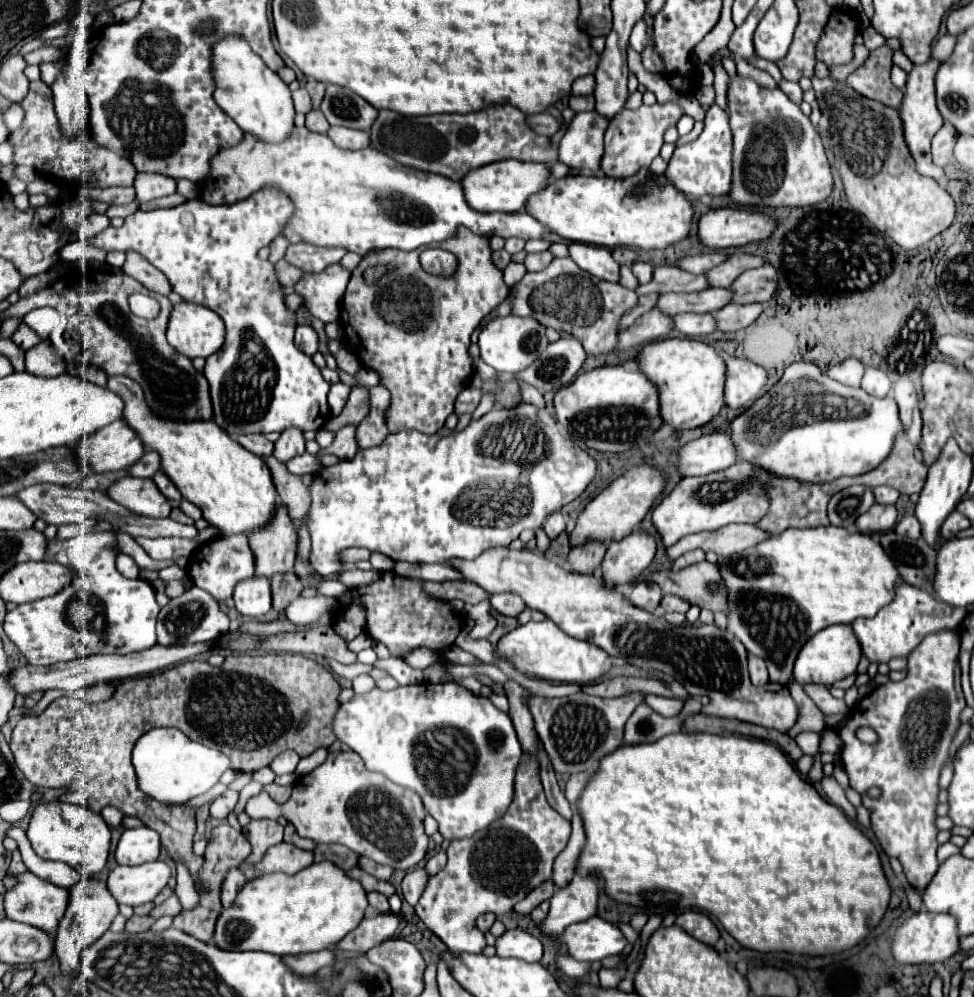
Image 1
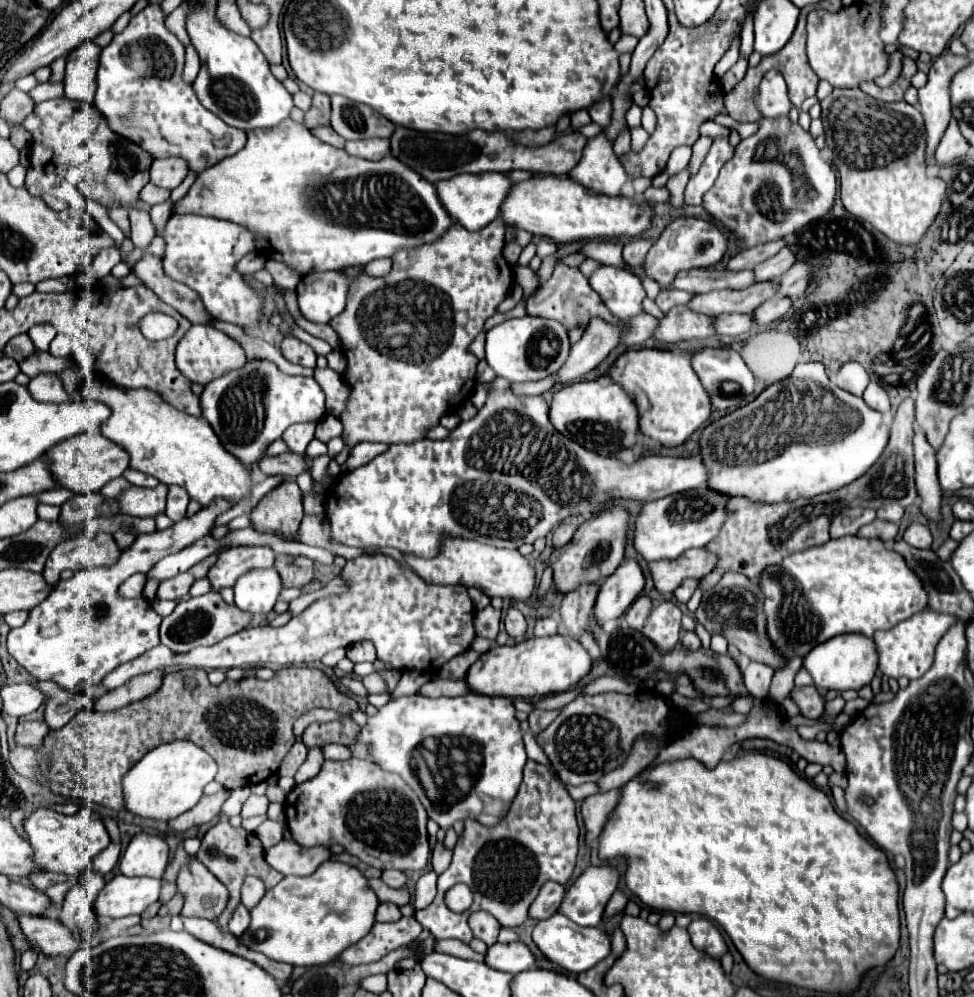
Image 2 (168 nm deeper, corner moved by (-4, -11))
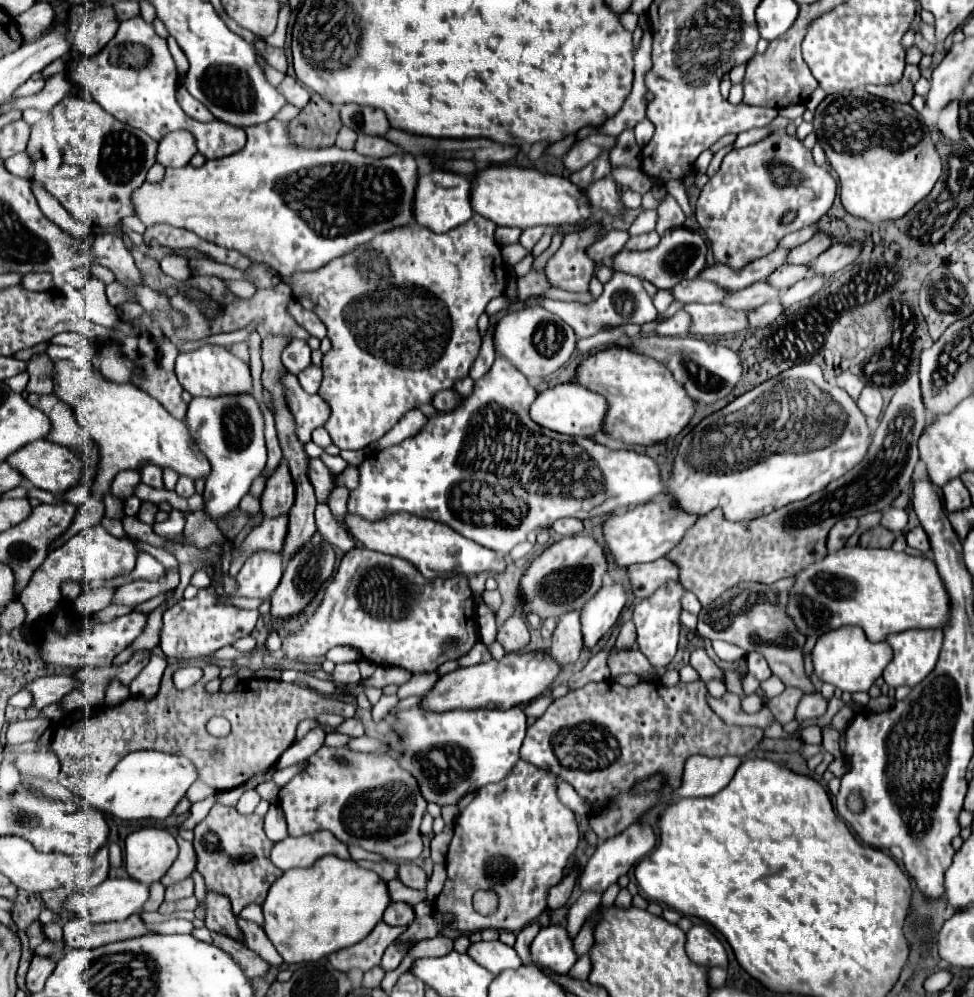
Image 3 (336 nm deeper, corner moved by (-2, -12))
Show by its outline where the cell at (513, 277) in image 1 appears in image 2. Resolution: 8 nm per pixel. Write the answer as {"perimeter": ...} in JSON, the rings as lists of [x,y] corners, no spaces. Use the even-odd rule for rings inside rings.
{"perimeter":[[[513,285],[511,287],[511,291],[509,291],[509,295],[507,295],[507,299],[499,305],[499,309],[497,309],[497,313],[507,313],[507,311],[511,311],[517,303],[519,303],[519,299],[521,299],[521,287],[519,285]]]}

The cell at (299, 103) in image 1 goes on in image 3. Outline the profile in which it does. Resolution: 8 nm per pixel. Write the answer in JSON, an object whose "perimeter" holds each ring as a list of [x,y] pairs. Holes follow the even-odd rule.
{"perimeter":[[[287,76],[279,86],[277,86],[277,90],[287,98],[287,102],[291,102],[291,104],[295,104],[295,106],[299,106],[299,108],[303,108],[307,102],[309,102],[309,98],[311,98],[311,94],[307,92],[307,88],[305,86],[301,86],[295,78],[291,78],[291,76]]]}

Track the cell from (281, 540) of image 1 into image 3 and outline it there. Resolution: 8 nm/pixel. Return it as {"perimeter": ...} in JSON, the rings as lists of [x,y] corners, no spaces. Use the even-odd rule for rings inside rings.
{"perimeter":[[[281,462],[281,466],[269,476],[265,490],[261,494],[261,514],[263,518],[289,514],[295,502],[295,484],[289,474],[289,466]]]}

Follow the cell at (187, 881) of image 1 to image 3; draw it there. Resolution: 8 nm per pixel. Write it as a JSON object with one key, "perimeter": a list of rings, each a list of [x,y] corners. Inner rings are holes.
{"perimeter":[[[195,928],[191,934],[197,940],[215,944],[215,946],[223,948],[225,952],[229,952],[237,960],[237,964],[245,970],[245,974],[249,978],[263,978],[271,968],[263,958],[259,958],[259,954],[255,954],[247,944],[243,944],[243,942],[239,942],[235,938],[229,938],[229,936],[223,936],[223,934],[215,934],[213,930],[207,930],[207,928]]]}

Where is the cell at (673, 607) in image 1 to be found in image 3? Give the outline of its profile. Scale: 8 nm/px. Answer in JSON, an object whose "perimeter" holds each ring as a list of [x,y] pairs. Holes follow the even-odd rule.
{"perimeter":[[[669,582],[665,586],[661,586],[653,596],[645,598],[643,602],[639,602],[633,610],[633,622],[637,626],[637,642],[639,642],[639,650],[647,656],[647,660],[651,662],[651,672],[647,676],[641,676],[641,682],[651,680],[651,674],[659,674],[675,656],[677,652],[677,640],[679,640],[679,614],[681,614],[681,596],[683,596],[685,588],[681,584]]]}

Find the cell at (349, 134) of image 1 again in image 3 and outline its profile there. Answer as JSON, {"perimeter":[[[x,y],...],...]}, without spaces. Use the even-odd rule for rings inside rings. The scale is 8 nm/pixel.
{"perimeter":[[[359,134],[357,142],[355,142],[355,150],[363,156],[373,156],[373,158],[385,158],[397,152],[397,146],[381,136],[365,136]]]}

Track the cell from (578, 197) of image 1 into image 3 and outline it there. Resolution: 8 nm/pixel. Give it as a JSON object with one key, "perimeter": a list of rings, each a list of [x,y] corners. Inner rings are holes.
{"perimeter":[[[489,166],[481,170],[471,190],[471,206],[477,214],[493,220],[497,226],[511,226],[521,230],[533,226],[569,228],[579,226],[593,216],[587,196],[567,178],[517,166]]]}

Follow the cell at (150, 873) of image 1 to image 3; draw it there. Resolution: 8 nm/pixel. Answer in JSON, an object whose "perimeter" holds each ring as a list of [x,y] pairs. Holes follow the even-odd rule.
{"perimeter":[[[107,878],[105,882],[101,882],[93,890],[77,892],[77,894],[69,896],[65,902],[65,908],[75,912],[79,918],[97,924],[97,922],[125,920],[125,918],[137,914],[141,910],[141,906],[147,902],[147,898],[149,898],[149,886],[147,884],[141,884],[133,878],[111,878],[111,880]]]}

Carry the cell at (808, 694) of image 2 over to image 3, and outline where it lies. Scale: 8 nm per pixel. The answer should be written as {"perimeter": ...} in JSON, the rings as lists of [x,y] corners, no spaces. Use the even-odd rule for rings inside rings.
{"perimeter":[[[785,688],[783,694],[771,698],[767,702],[767,708],[773,712],[773,716],[781,722],[781,724],[787,724],[793,720],[793,714],[795,714],[795,708],[799,704],[799,700],[803,698],[803,690],[799,688]]]}

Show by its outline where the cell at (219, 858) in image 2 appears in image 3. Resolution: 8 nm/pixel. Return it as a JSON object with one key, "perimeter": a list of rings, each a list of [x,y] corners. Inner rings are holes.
{"perimeter":[[[215,804],[207,818],[195,826],[193,846],[197,854],[197,870],[203,874],[207,890],[229,896],[235,916],[251,902],[263,904],[267,890],[283,874],[269,860],[273,842],[265,836],[263,818],[257,814],[241,816],[235,808]]]}

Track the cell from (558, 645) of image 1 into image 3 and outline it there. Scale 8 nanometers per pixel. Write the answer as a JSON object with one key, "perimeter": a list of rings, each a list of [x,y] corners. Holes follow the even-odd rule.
{"perimeter":[[[511,652],[505,654],[501,660],[489,660],[489,662],[481,662],[469,668],[459,668],[453,670],[445,676],[441,676],[437,680],[437,684],[433,686],[433,690],[427,692],[427,696],[423,698],[423,706],[429,710],[455,710],[455,708],[511,708],[511,706],[519,706],[525,702],[531,702],[535,698],[539,698],[551,684],[553,680],[559,676],[561,666],[547,654],[543,652]]]}

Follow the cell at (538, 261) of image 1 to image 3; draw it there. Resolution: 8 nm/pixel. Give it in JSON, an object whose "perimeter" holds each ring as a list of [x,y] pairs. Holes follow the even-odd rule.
{"perimeter":[[[613,230],[609,232],[605,238],[597,240],[595,244],[591,244],[587,248],[587,256],[591,256],[595,262],[605,262],[607,258],[611,258],[613,254],[617,254],[619,250],[623,250],[625,242],[629,240],[629,234],[627,232],[621,232],[621,230]]]}

